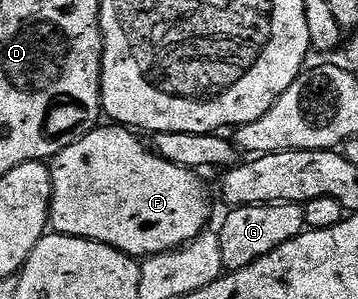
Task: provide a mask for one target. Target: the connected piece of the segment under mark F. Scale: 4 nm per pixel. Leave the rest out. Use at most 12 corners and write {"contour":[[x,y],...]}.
{"contour":[[99,125],[49,163],[49,229],[135,260],[210,222],[203,175]]}

